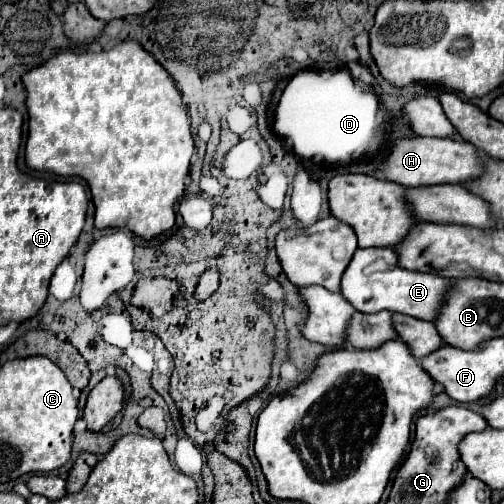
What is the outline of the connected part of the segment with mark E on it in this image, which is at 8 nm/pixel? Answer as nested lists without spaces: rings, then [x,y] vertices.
[[[357,248],[353,262],[345,270],[345,278],[341,282],[341,294],[357,306],[359,312],[373,314],[381,310],[411,314],[421,320],[435,322],[441,314],[443,304],[447,302],[447,294],[455,280],[443,278],[431,272],[415,272],[399,266],[399,254],[393,248]]]

